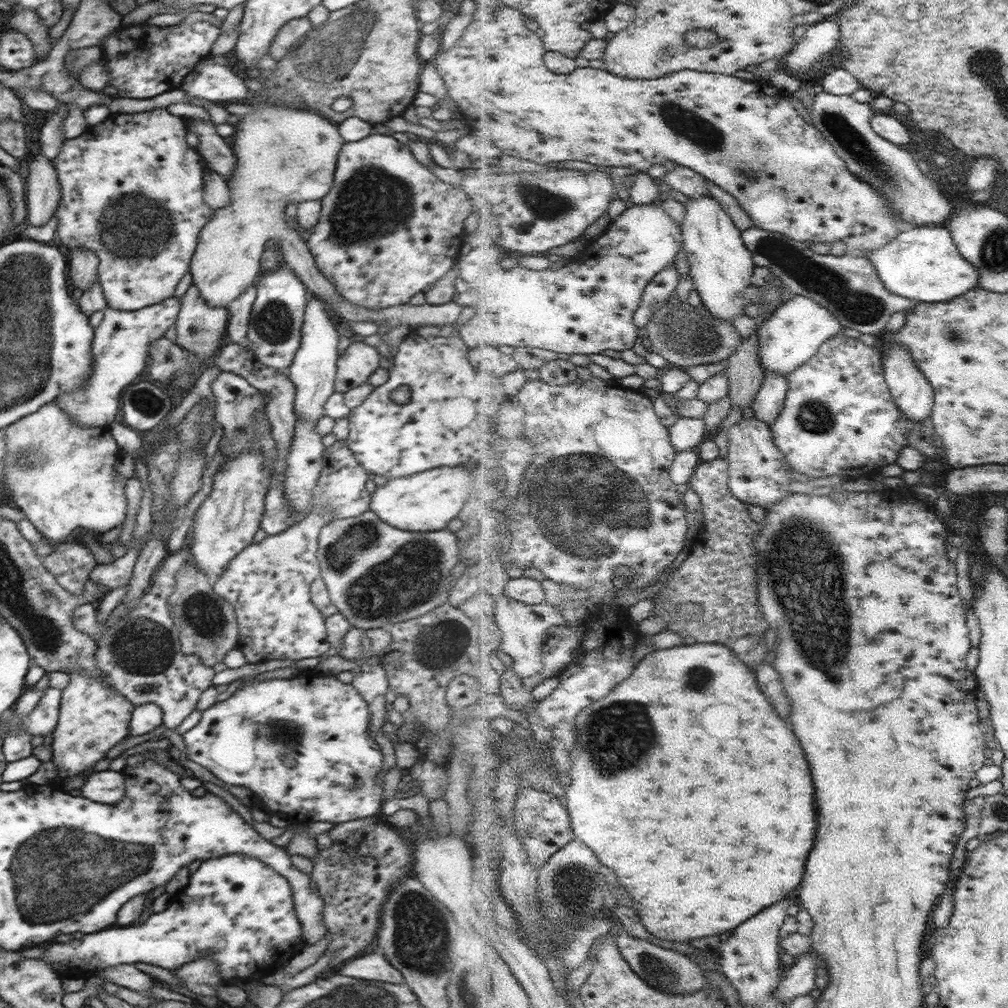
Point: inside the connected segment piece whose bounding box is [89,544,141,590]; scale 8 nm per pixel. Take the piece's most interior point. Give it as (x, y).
(118, 573)

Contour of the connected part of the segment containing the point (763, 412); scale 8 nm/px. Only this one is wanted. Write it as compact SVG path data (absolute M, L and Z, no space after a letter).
M768 373L765 386L758 393L753 403L755 416L774 426L785 410L787 398L790 392L791 381L779 373Z

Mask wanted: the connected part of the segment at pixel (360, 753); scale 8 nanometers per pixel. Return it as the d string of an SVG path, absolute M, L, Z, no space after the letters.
M330 675L312 677L310 680L295 677L293 679L253 679L242 682L238 690L228 699L214 704L202 712L202 719L192 730L183 735L186 744L187 758L208 769L214 776L228 785L246 787L264 802L268 811L284 812L291 817L299 817L301 821L324 821L345 823L375 815L382 808L383 786L375 783L374 778L382 771L383 755L380 746L369 736L370 712L362 695L352 686L352 683L342 683Z

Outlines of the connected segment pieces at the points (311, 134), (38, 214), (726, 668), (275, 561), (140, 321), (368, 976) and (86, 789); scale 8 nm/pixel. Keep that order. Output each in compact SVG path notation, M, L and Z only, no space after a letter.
M255 98L246 103L251 105L253 110L238 117L237 126L234 127L235 133L232 135L234 140L232 140L231 148L236 164L234 164L234 174L227 180L230 187L230 204L216 209L214 216L208 220L208 224L200 232L190 266L193 286L208 305L213 308L228 307L230 302L237 300L238 296L241 296L249 287L255 286L263 273L261 259L266 250L266 242L274 240L279 243L283 263L302 280L307 291L330 305L344 300L335 290L334 284L317 270L306 241L285 224L285 212L289 203L298 204L307 200L318 200L330 192L338 155L345 142L338 132L338 124L328 122L329 119L320 118L318 114L310 114L306 110L262 104Z
M42 152L30 159L27 184L25 201L28 220L25 225L42 227L54 216L62 198L58 172L53 161Z
M720 643L682 644L674 648L656 649L641 660L634 675L614 688L614 692L608 697L586 708L577 719L578 744L574 749L576 760L573 761L567 778L568 791L565 796L574 832L577 838L594 848L606 866L618 872L620 884L626 886L626 890L632 894L642 922L646 924L645 928L664 940L678 940L690 944L690 940L696 938L724 934L728 930L737 929L740 924L743 925L746 920L762 912L766 906L786 899L792 890L802 886L808 858L816 844L816 786L802 742L796 736L796 732L788 726L788 722L782 720L782 716L774 710L770 698L760 690L756 672L750 666L746 666L740 658L732 648Z
M332 506L312 509L310 514L297 523L294 522L284 532L266 535L266 538L258 544L252 542L230 560L222 576L212 579L214 592L234 607L239 629L236 648L243 652L248 663L321 657L331 647L327 639L324 615L312 604L309 590L321 572L317 559L319 531L332 521L333 511Z
M174 296L162 303L138 311L118 311L107 307L100 325L94 330L92 343L93 372L82 387L64 393L53 401L82 428L107 427L119 418L121 396L124 388L130 386L142 373L150 359L148 349L153 340L164 337L164 333L176 324L181 302Z
M382 952L361 954L340 970L340 974L364 980L375 980L378 982L389 982L400 984L405 982L401 972L396 970Z
M104 770L86 774L81 794L84 798L100 804L118 804L125 791L125 776L122 772Z

